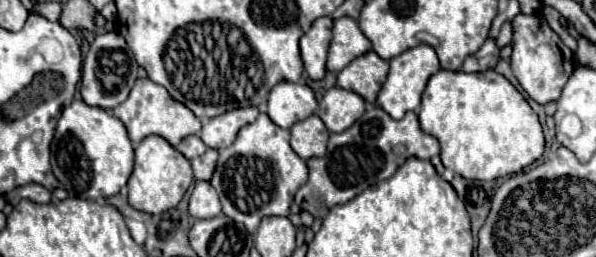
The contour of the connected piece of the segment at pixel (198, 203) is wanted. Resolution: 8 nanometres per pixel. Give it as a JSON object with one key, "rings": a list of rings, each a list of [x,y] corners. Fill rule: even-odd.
{"rings":[[[196,181],[190,195],[190,215],[194,219],[212,219],[220,213],[222,209],[216,189],[208,181]]]}

